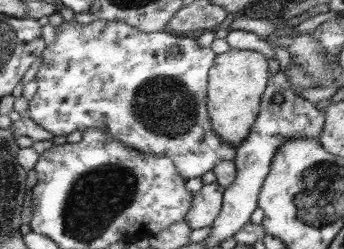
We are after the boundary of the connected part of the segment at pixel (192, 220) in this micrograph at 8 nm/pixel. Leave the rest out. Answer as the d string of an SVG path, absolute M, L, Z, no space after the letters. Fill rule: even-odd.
M216 181L205 183L195 193L192 208L188 211L187 222L192 229L209 227L215 221L222 208L225 188Z

